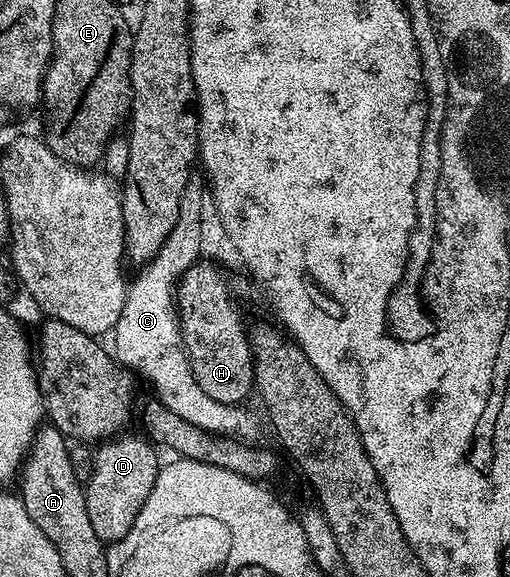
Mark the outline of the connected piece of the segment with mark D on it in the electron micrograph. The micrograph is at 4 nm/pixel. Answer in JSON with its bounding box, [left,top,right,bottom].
[84,434,162,545]

